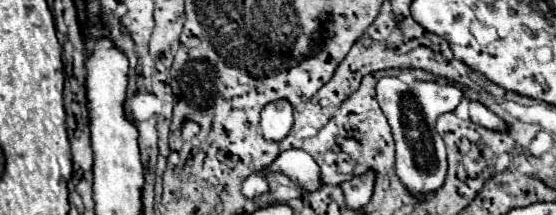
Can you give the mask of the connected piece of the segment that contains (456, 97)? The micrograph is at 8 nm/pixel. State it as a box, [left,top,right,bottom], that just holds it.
[377,76,463,196]

